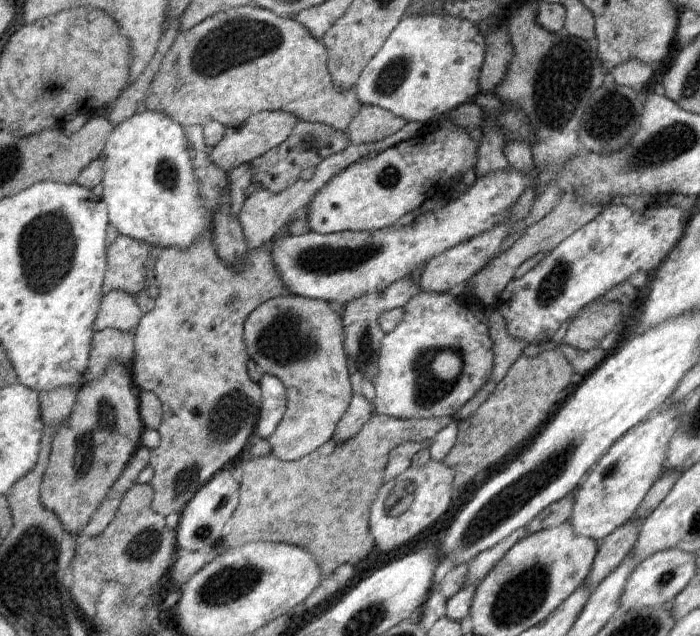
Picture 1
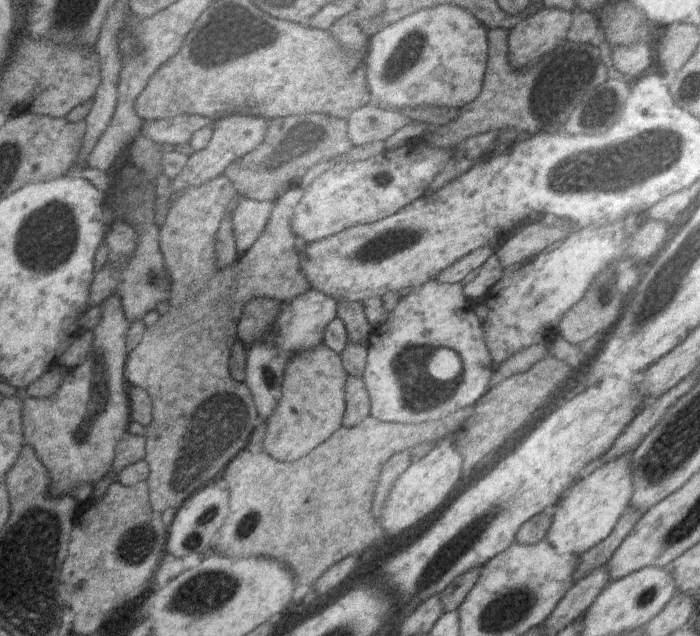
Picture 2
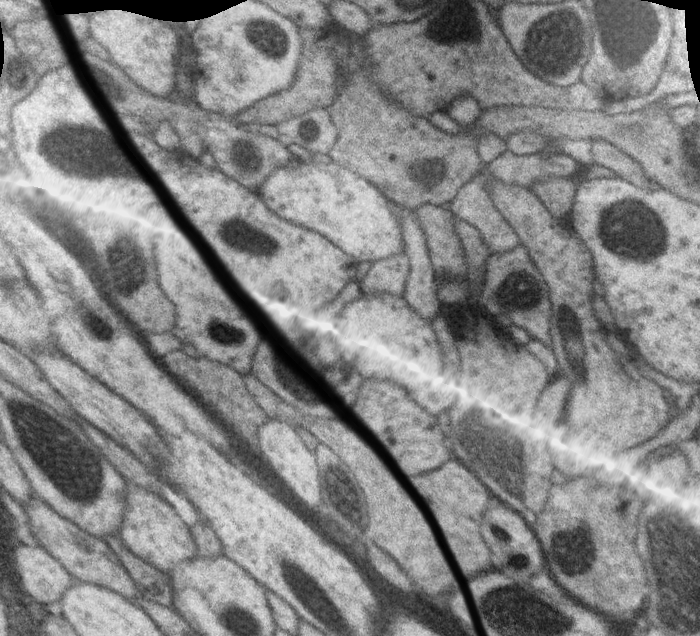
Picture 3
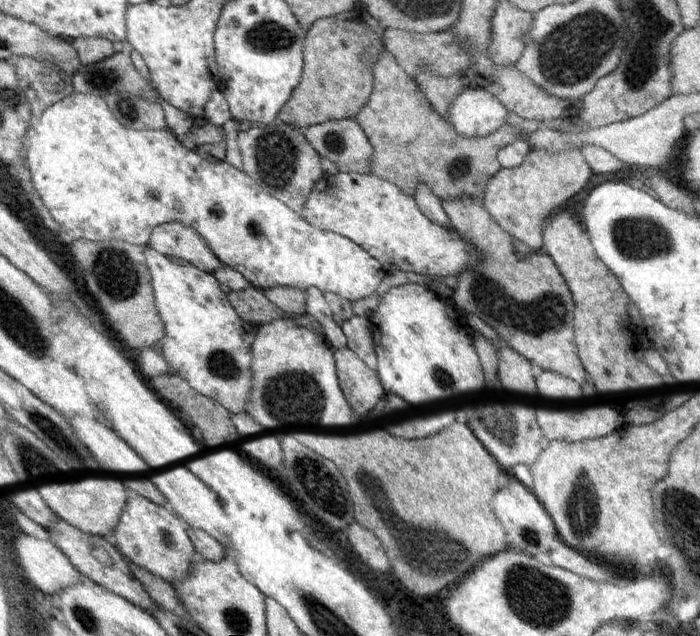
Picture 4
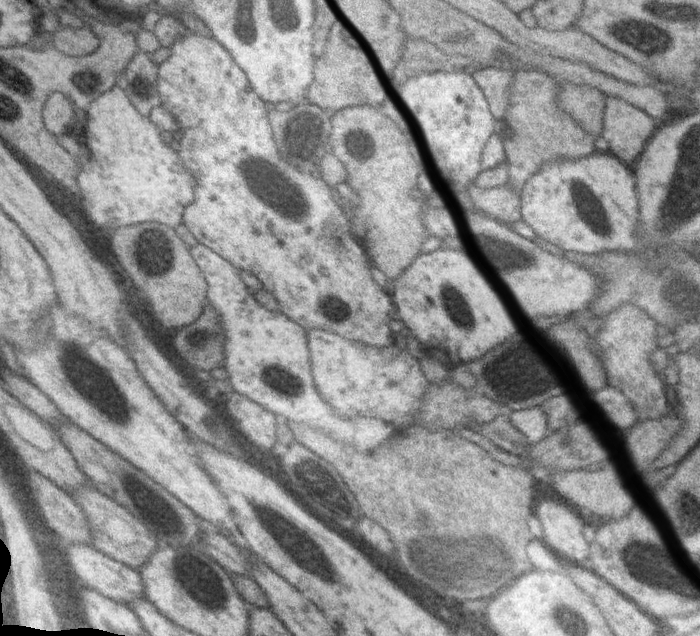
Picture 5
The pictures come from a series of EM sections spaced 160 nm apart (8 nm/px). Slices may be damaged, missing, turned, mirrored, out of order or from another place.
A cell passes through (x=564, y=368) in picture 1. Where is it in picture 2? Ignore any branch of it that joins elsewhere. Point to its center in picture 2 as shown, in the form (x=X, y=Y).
(x=503, y=410)

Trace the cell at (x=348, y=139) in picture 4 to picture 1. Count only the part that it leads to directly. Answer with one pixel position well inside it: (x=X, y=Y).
(x=371, y=124)

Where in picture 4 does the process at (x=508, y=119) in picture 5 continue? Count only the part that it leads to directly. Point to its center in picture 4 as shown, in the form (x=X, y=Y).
(x=521, y=199)

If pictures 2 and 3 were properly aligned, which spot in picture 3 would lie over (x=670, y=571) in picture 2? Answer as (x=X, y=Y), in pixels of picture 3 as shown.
(x=46, y=570)

